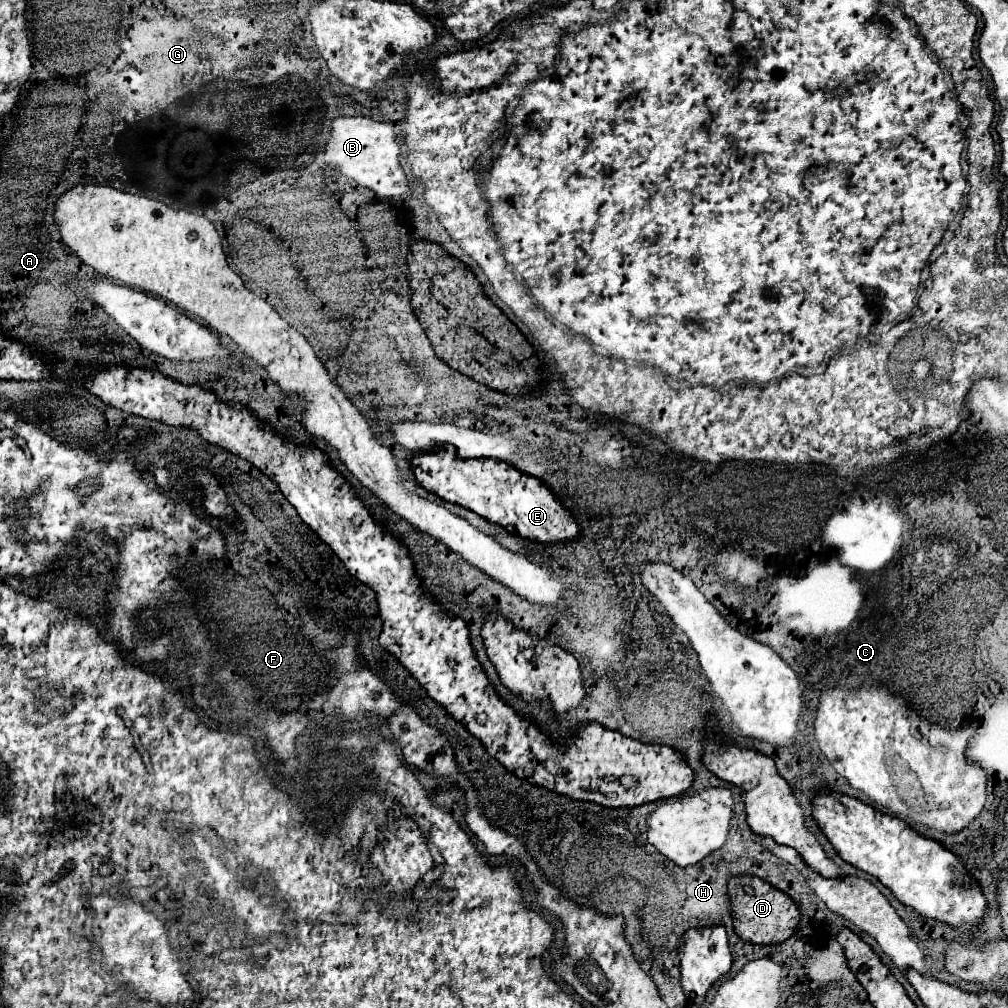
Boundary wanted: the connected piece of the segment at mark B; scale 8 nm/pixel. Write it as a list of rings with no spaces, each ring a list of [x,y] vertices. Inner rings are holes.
[[[339,116],[331,122],[331,134],[323,152],[325,162],[345,178],[367,186],[377,196],[403,196],[411,184],[405,180],[403,166],[399,164],[399,140],[395,126],[377,122],[365,116]]]

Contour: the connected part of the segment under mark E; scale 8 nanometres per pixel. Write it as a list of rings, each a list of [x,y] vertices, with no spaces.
[[[447,446],[443,452],[437,450],[437,454],[415,454],[411,464],[421,488],[445,502],[473,510],[511,534],[537,542],[561,542],[573,540],[579,532],[575,518],[561,506],[561,502],[557,502],[549,488],[545,488],[537,478],[523,474],[505,462],[497,462],[493,458],[463,460],[453,454],[453,446]]]

